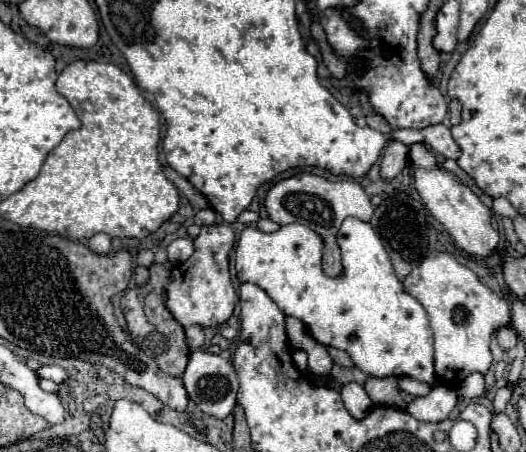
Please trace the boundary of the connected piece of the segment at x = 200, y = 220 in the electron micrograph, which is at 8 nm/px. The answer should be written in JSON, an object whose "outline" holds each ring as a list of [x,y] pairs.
{"outline":[[[205,208],[205,210],[199,210],[195,214],[195,224],[197,226],[209,226],[209,224],[215,224],[215,220],[217,220],[217,214],[215,214],[213,208]]]}

